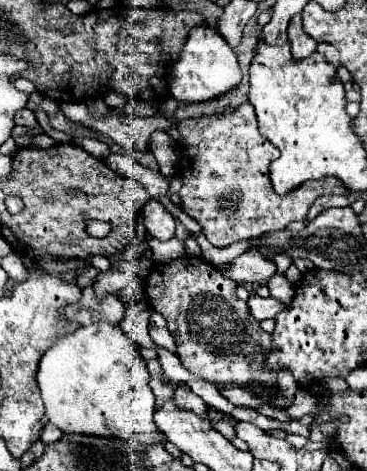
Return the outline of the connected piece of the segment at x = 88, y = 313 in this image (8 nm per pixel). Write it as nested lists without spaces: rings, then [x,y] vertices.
[[[93,287],[83,289],[83,297],[77,303],[71,303],[63,309],[63,315],[69,321],[77,321],[79,325],[91,325],[97,321],[121,323],[125,311],[125,303],[119,301],[117,295],[109,295],[99,299]]]

